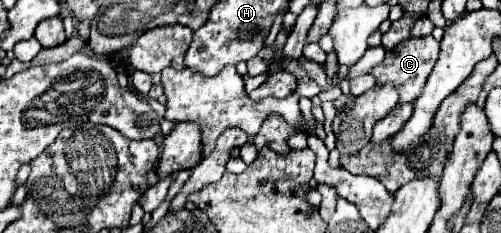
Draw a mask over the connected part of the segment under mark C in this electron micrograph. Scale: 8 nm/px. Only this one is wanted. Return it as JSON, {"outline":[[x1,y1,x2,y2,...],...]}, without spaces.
{"outline":[[422,36,422,38,406,38,398,46,386,52,386,58,370,70,370,74,376,78,376,84,392,82,400,94,400,104,414,102,426,84,426,78,430,76,440,52,440,42,434,40,434,36]]}

